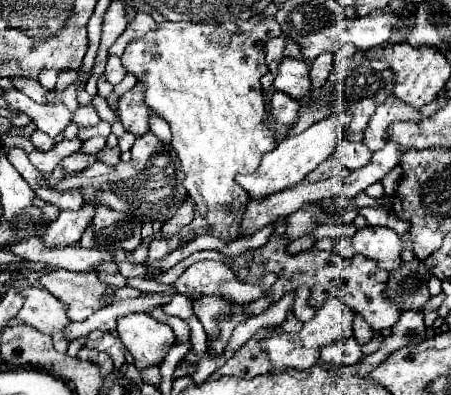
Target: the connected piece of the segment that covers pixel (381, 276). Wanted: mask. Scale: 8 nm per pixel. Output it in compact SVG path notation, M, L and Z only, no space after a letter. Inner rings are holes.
M278 218L270 240L268 240L262 248L248 250L248 252L244 252L244 254L240 254L240 256L234 256L232 262L230 262L230 270L232 270L232 272L238 272L240 268L244 268L244 266L248 264L246 268L248 268L248 276L252 276L252 280L246 280L246 282L250 282L250 284L258 284L264 274L274 272L274 274L278 276L278 280L272 284L272 288L268 288L268 290L262 294L262 296L268 296L272 302L280 300L284 294L294 294L300 286L308 286L308 288L310 288L308 304L310 304L314 310L318 310L318 306L322 306L324 300L328 300L328 298L338 298L338 300L342 300L344 304L348 304L354 312L358 312L360 316L364 316L366 322L368 322L376 332L380 332L380 330L384 330L384 328L392 328L392 326L398 322L398 318L400 318L400 306L398 306L392 298L384 296L384 290L386 290L386 286L388 286L390 274L388 274L386 270L382 270L374 260L370 260L370 258L366 258L366 256L360 256L360 254L356 254L352 260L348 260L348 258L338 256L336 252L318 252L318 250L288 254L288 252L286 252L288 244L290 244L290 242L286 242L286 218Z

